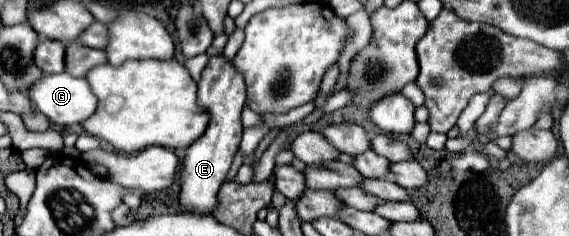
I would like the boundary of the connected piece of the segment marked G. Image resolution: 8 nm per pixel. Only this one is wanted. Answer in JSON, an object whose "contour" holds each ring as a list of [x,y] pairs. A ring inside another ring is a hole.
{"contour":[[[67,72],[61,74],[45,74],[33,88],[29,88],[29,98],[35,104],[37,112],[45,114],[53,124],[59,126],[69,126],[69,124],[79,124],[85,118],[89,118],[95,108],[97,108],[97,98],[93,96],[89,84],[85,78],[73,78]]]}

